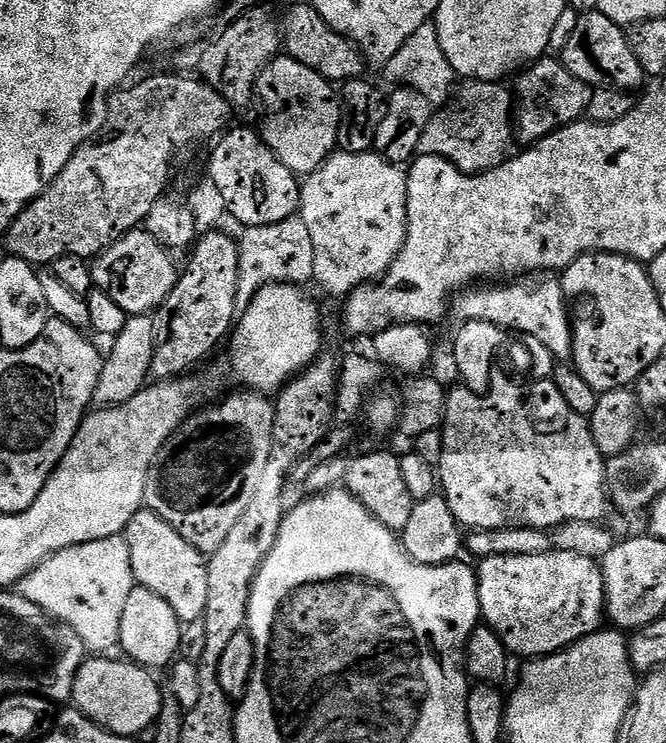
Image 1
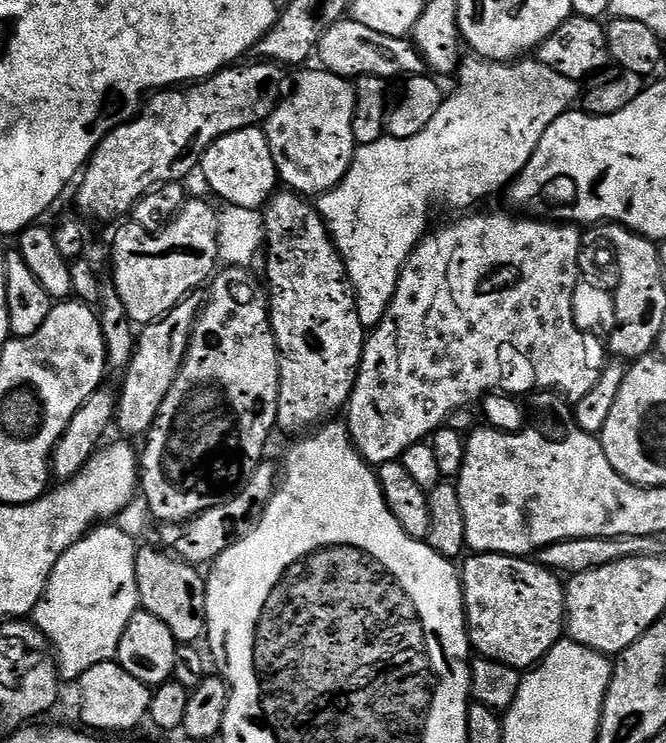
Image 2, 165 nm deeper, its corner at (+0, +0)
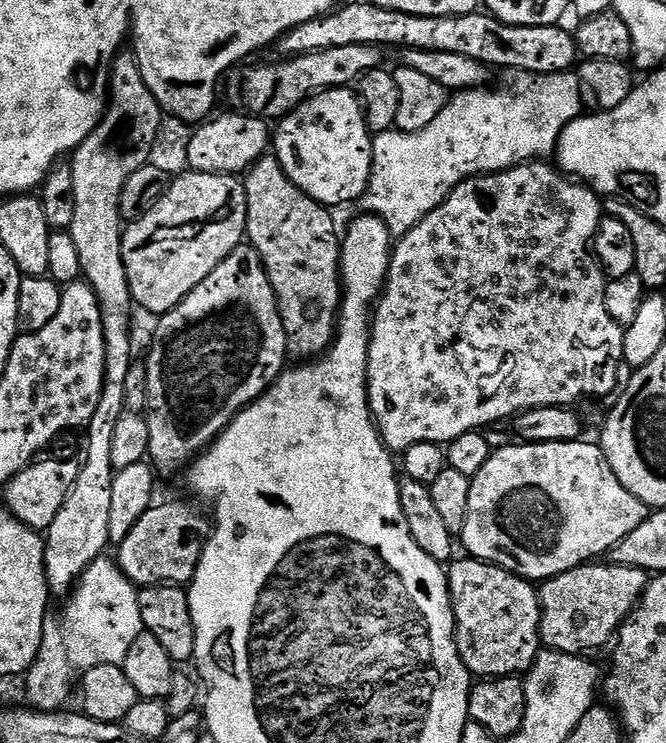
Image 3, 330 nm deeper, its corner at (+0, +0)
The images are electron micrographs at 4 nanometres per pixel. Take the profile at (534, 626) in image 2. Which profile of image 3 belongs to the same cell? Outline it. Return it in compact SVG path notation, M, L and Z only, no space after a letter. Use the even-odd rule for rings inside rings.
M453 559L446 571L456 619L456 645L466 670L476 678L527 674L542 651L539 591L496 564L463 559Z

